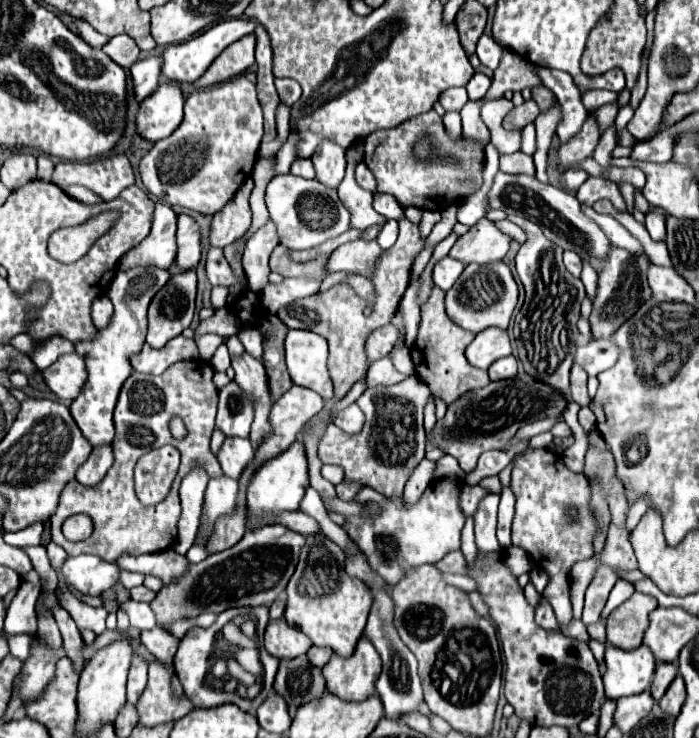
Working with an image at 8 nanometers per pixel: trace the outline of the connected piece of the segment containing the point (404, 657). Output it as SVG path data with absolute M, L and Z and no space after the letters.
M360 554L360 556L354 556L354 558L346 558L346 572L348 572L350 576L356 576L356 578L364 580L366 586L368 586L368 588L372 590L372 594L374 594L374 604L372 604L372 610L370 610L370 616L368 616L368 624L366 624L366 628L364 628L364 636L372 640L374 648L376 648L378 654L382 656L382 674L380 674L378 680L376 680L376 692L378 692L380 698L382 698L386 718L396 720L396 722L402 722L402 716L404 716L404 714L416 712L418 706L424 702L420 678L418 678L418 672L416 672L416 658L414 658L414 654L408 650L408 646L400 640L400 636L398 636L398 632L396 632L396 628L394 628L394 624L392 624L394 604L392 604L390 592L386 590L384 580L380 580L380 576L376 576L376 572L370 570L370 566L368 566L368 562L366 562L366 556Z

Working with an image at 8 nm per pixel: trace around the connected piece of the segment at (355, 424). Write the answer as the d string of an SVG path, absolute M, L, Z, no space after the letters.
M354 402L354 404L350 404L348 408L344 408L344 410L336 416L334 424L336 424L338 428L342 428L344 432L348 432L348 434L356 434L356 432L360 432L360 428L362 428L362 424L364 424L364 414L362 414L362 410L360 410L360 408L356 406L356 402Z

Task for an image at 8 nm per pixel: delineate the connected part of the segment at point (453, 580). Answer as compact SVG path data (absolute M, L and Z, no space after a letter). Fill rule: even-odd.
M443 573L444 580L448 582L448 584L452 584L453 586L456 586L457 588L460 588L462 590L466 591L475 591L477 590L477 583L473 579L470 579L467 576L461 576L454 575L450 573Z

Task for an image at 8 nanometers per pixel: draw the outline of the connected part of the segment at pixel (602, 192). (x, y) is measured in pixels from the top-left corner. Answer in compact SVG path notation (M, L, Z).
M588 178L580 186L580 190L576 192L576 198L578 198L580 204L588 204L588 206L592 206L594 202L598 202L602 198L608 198L618 212L628 212L626 204L624 204L624 198L622 198L622 194L618 190L618 186L614 182L610 182L610 180Z

